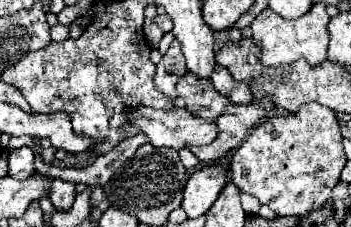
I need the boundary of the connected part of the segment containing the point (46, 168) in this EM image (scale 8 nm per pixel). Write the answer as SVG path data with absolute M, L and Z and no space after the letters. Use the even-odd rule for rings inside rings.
M138 133L133 137L128 137L116 145L108 155L100 155L92 165L84 167L84 169L60 169L52 163L46 163L42 159L42 147L36 143L36 173L48 175L48 177L58 177L64 181L78 181L84 185L92 185L92 187L102 187L106 181L110 181L110 177L116 173L116 169L130 159L138 147L142 147L144 143L148 143L144 133Z

